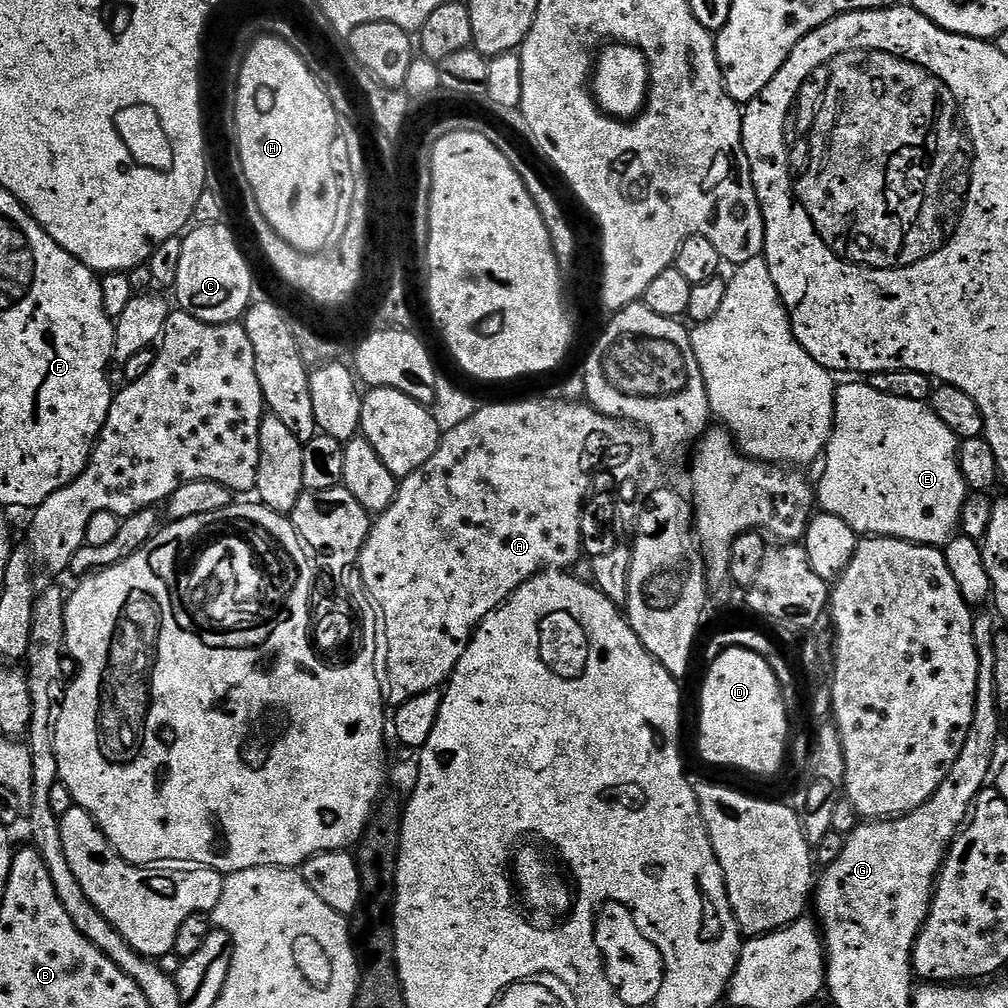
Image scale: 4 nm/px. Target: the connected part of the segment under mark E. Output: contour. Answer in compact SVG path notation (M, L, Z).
M866 382L841 383L836 389L836 422L822 457L823 464L820 488L818 484L819 507L825 513L842 518L857 534L890 536L893 540L908 540L911 544L944 546L961 527L961 516L970 489L960 469L958 437L923 400L891 396L882 390L874 390L874 386Z

